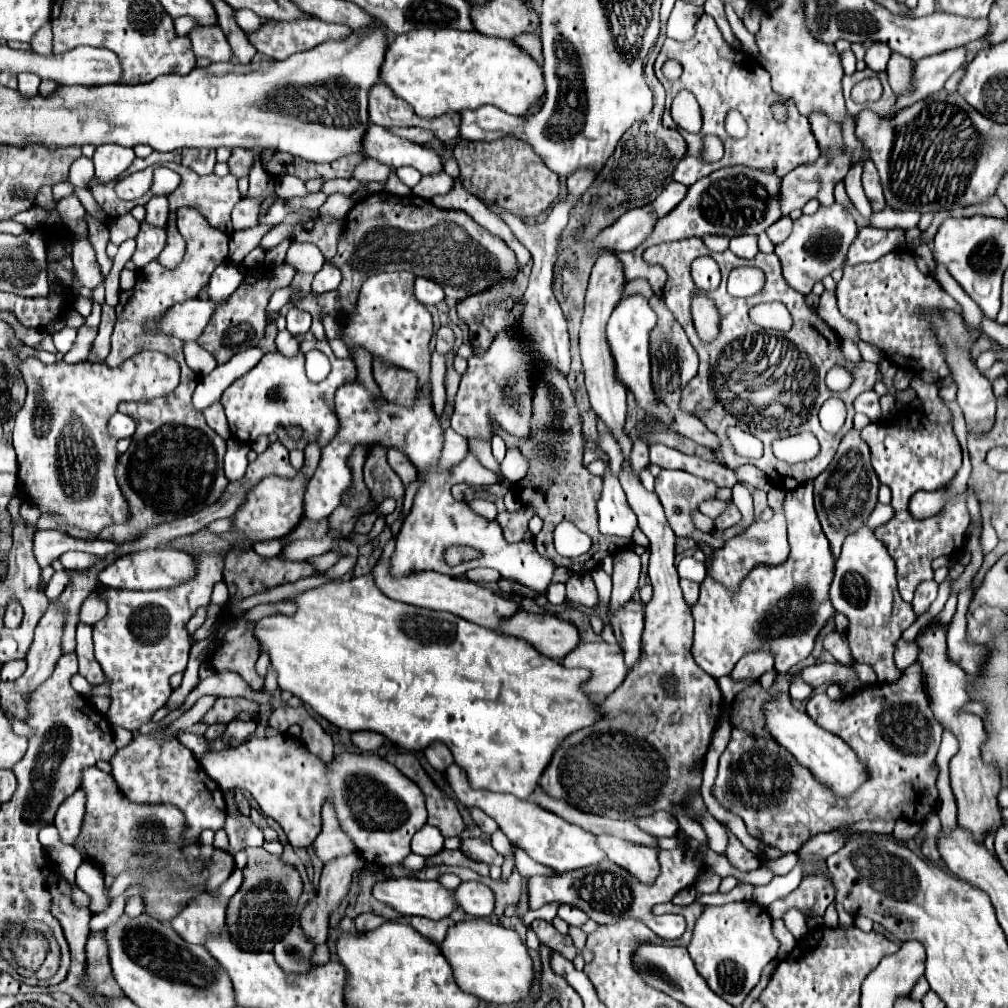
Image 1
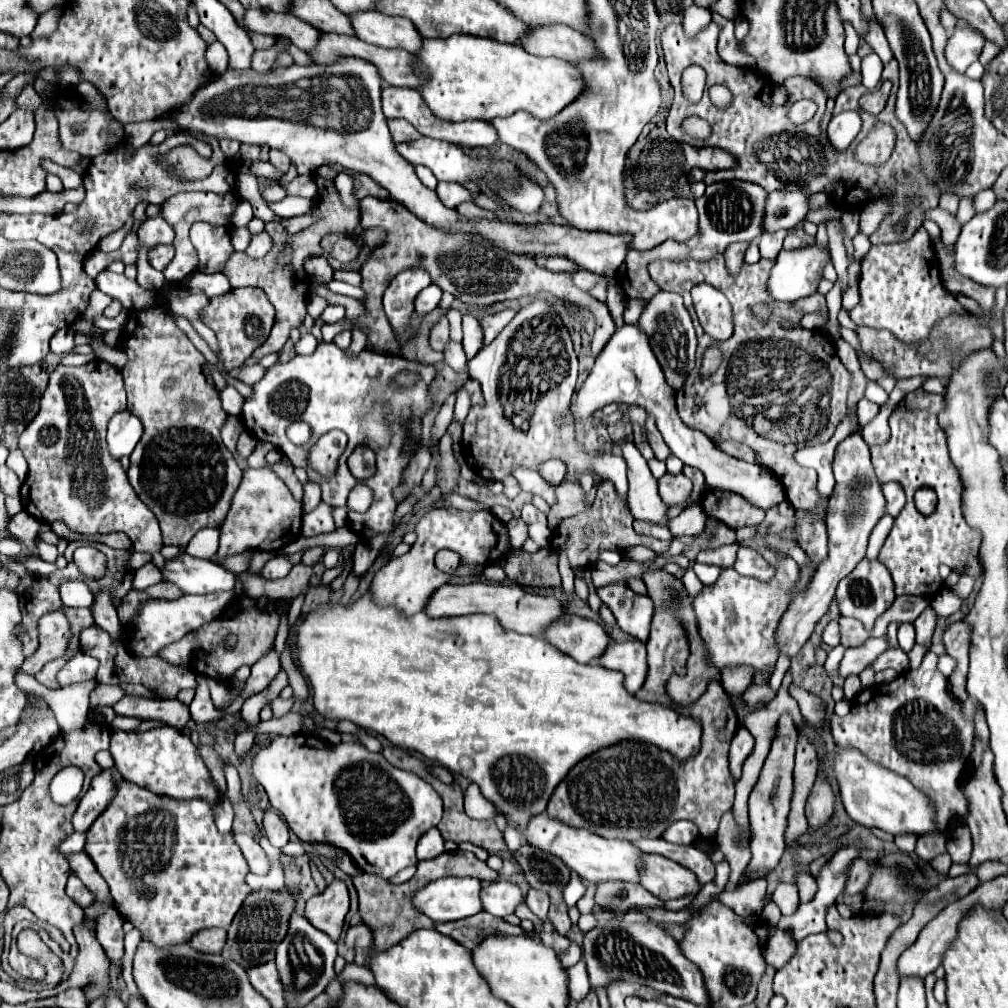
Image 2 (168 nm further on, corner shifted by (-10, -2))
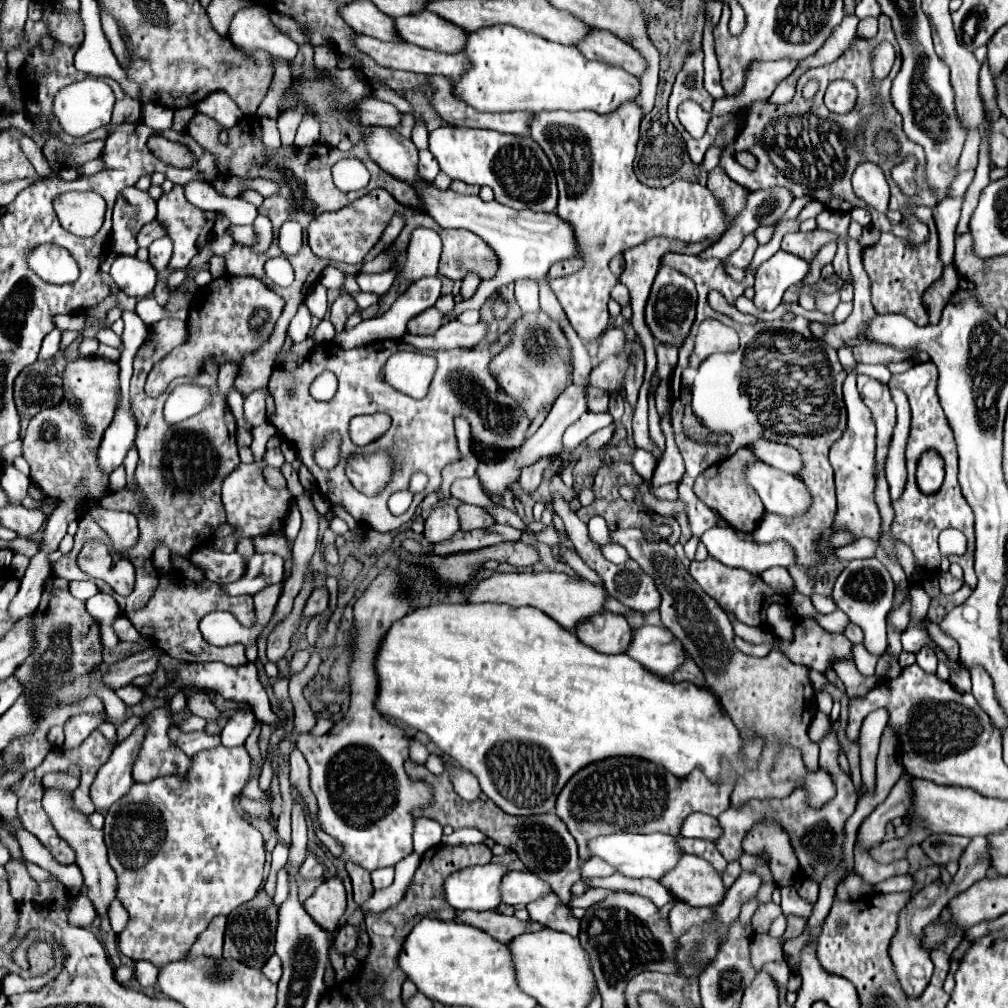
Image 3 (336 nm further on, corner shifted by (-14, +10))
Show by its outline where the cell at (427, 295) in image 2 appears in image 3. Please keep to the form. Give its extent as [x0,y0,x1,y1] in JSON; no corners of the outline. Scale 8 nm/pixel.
[334,277,440,349]

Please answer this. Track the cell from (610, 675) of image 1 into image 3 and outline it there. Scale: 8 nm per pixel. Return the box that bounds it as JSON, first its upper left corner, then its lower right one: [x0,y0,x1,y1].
[626,625,684,677]

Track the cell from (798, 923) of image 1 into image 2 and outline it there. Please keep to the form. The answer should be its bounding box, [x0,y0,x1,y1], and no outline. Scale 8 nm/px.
[771,883,799,915]

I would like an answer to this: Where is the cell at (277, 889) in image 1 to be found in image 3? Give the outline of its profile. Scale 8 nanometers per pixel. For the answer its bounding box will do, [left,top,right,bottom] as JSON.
[224,889,278,969]

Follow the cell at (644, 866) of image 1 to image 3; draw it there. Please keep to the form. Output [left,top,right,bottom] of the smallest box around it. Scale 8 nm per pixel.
[660,853,726,907]

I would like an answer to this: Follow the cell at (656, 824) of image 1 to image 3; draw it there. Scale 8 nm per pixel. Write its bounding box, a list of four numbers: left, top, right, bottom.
[680,813,720,841]

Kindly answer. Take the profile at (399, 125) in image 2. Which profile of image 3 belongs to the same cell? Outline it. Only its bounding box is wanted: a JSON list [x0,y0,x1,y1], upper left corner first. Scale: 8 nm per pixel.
[358,97,402,127]

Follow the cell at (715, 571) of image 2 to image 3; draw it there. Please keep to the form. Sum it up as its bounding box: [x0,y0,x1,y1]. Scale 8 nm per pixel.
[700,527,796,573]

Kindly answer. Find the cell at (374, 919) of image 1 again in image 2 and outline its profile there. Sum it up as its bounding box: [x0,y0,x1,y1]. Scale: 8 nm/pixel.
[344,923,372,949]

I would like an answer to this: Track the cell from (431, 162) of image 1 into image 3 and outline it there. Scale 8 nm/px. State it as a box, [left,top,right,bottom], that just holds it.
[428,127,558,213]

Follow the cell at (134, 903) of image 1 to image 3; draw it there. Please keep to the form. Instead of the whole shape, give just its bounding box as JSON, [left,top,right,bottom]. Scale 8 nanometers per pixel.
[134,962,159,987]

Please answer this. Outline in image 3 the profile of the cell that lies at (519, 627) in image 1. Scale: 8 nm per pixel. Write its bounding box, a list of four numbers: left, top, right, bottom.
[576,611,632,655]

